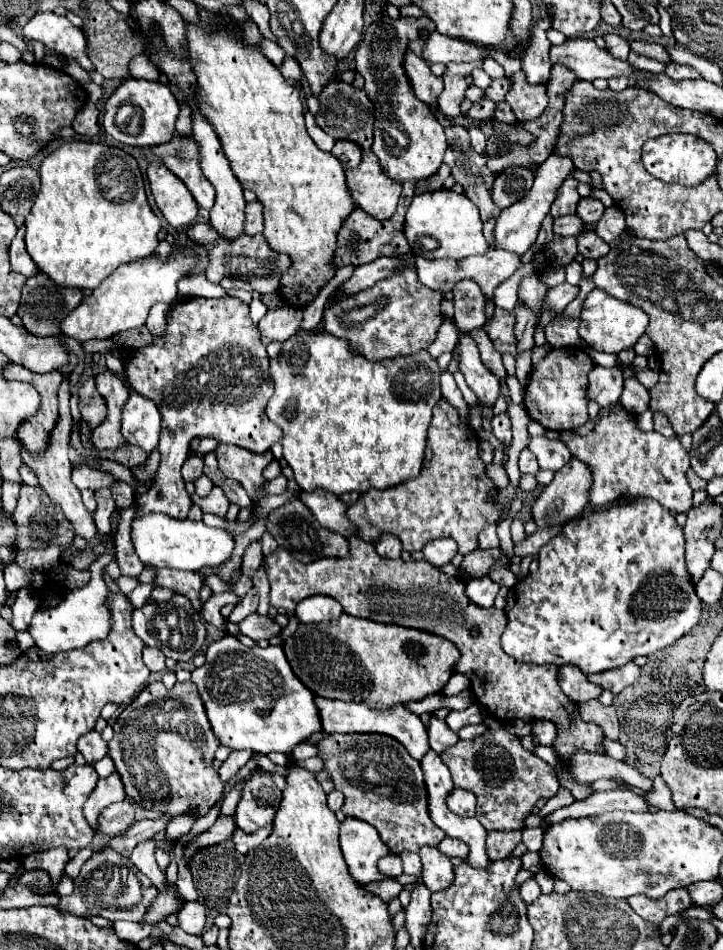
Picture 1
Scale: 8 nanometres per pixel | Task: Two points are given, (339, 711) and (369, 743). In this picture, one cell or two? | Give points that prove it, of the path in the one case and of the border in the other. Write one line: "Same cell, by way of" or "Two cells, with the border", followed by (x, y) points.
Two cells, with the border (328, 734), (386, 734), (400, 742), (402, 747), (405, 747), (415, 760), (420, 761)

